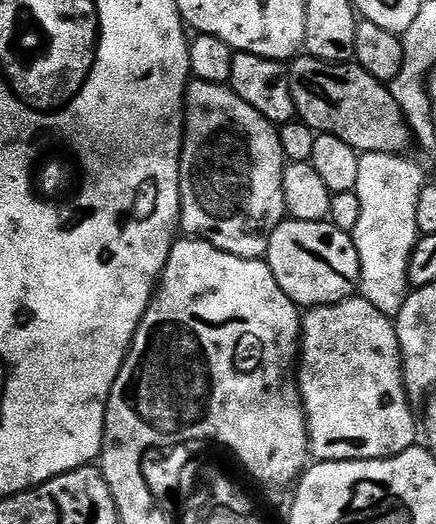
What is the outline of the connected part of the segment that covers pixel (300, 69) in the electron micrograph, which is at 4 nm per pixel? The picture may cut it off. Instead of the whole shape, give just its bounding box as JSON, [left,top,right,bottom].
[287,57,413,155]

